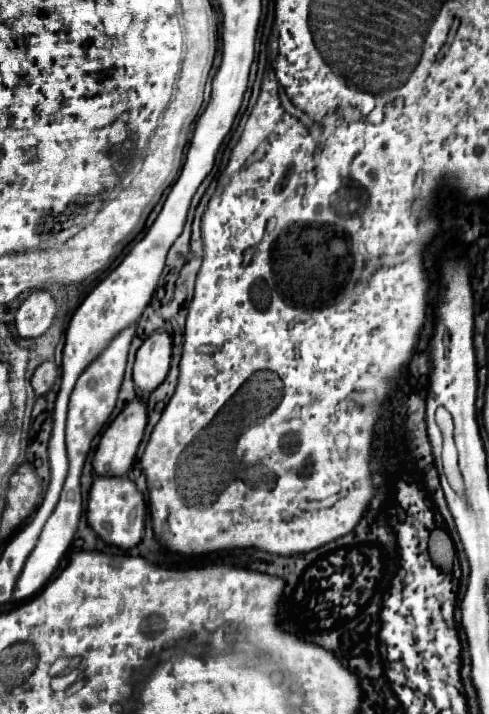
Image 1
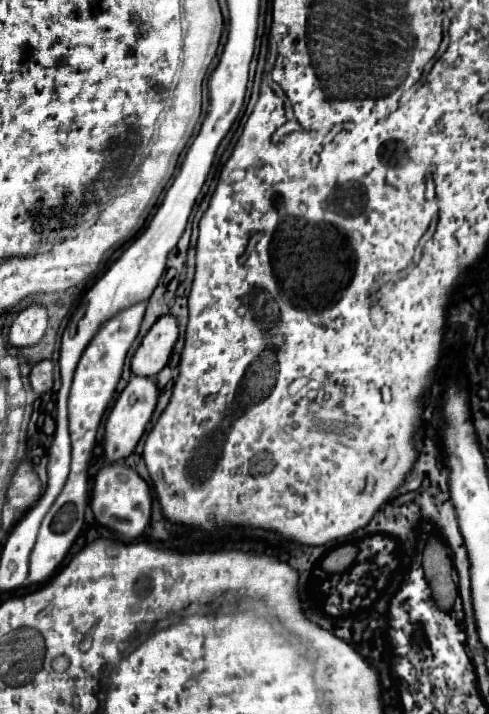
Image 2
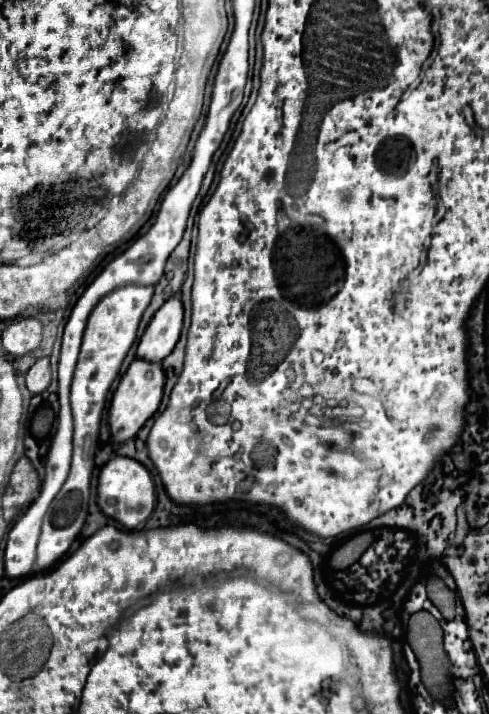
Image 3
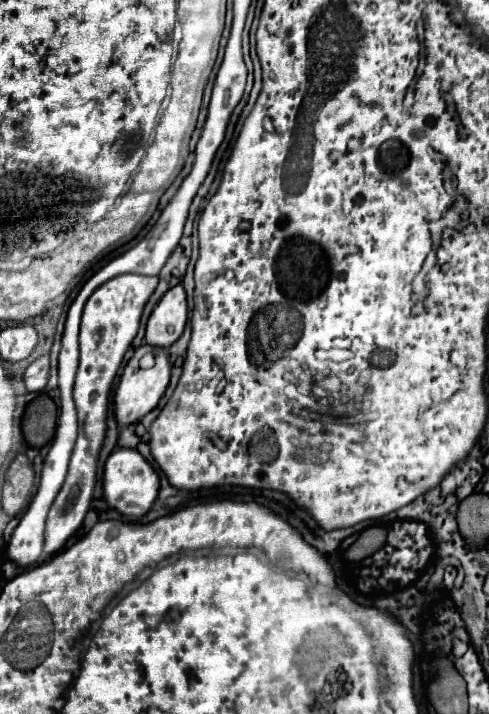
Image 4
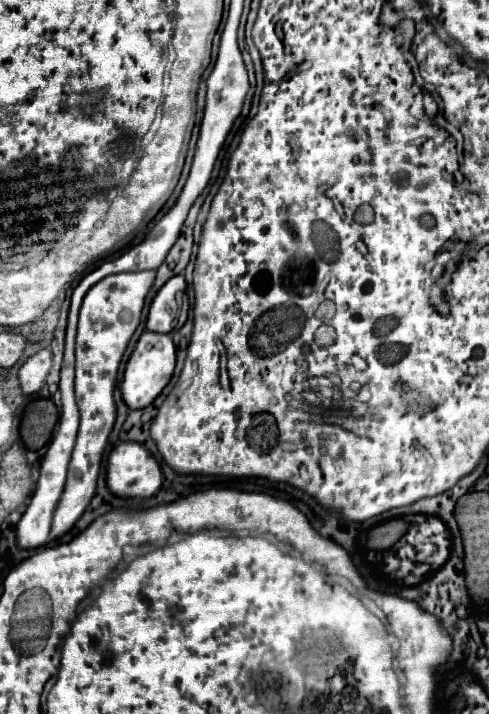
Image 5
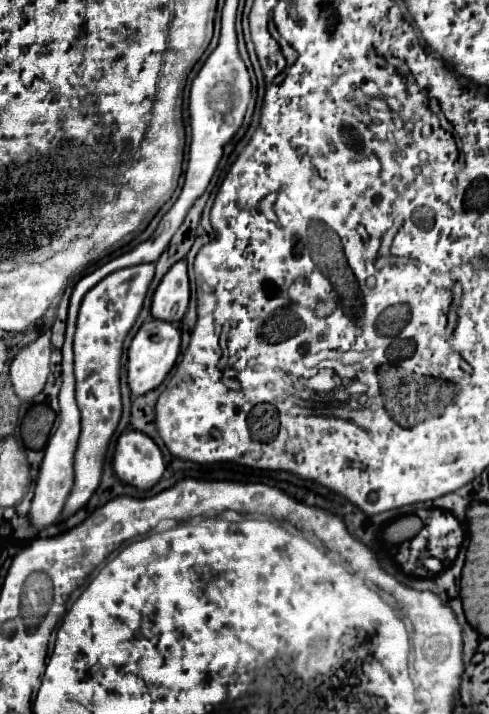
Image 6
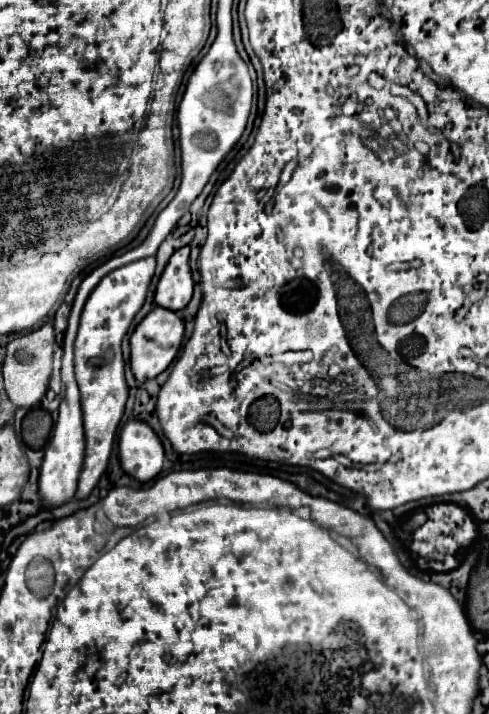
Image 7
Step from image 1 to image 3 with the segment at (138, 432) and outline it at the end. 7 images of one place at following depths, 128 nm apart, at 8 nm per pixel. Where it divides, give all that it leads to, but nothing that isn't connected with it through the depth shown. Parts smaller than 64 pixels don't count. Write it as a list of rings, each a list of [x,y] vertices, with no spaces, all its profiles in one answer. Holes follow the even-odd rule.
[[[134,358],[122,376],[110,404],[110,432],[114,442],[126,442],[144,426],[144,422],[158,410],[164,390],[164,368],[160,362],[148,362],[142,358]],[[150,372],[150,374],[148,374]]]

